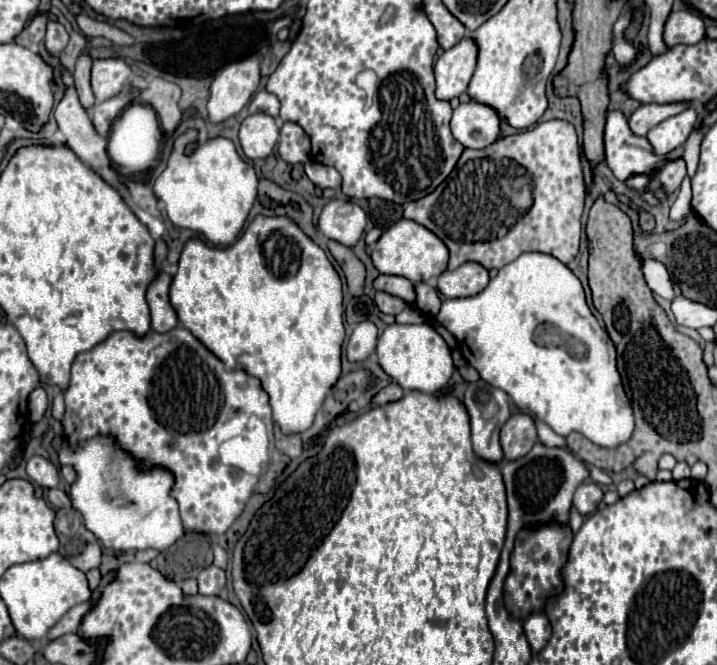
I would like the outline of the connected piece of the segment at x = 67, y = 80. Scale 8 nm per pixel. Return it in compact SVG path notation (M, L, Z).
M63 68L63 72L61 72L61 80L63 80L63 84L65 84L65 94L63 94L63 98L61 98L61 102L54 107L54 116L57 121L57 134L54 135L54 142L52 144L41 144L41 145L66 145L77 154L80 158L81 162L85 162L87 166L91 166L99 176L101 176L101 180L105 180L107 184L111 184L113 182L113 186L115 188L119 188L121 192L127 192L127 186L121 182L121 178L119 178L119 174L113 170L113 166L111 166L111 160L109 160L109 156L107 156L107 140L105 138L101 138L97 132L95 132L95 128L93 128L93 124L91 124L91 118L89 118L89 114L83 110L83 106L79 104L79 100L77 100L77 94L75 94L75 88L73 88L73 78L71 78L71 74L69 74L69 70L67 68Z

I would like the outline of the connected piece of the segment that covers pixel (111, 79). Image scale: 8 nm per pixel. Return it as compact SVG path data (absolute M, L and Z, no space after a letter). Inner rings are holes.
M121 58L95 60L91 70L91 88L97 102L105 102L121 94L131 80L131 68Z

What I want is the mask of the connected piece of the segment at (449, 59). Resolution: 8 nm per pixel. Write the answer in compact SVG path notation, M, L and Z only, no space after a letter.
M469 36L459 40L457 46L445 50L435 62L435 96L439 100L451 100L461 96L467 86L473 70L477 66L477 44L469 42Z

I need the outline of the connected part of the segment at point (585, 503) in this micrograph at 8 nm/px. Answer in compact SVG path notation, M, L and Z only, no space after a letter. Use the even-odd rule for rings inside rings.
M583 482L577 490L575 490L575 496L573 496L573 506L583 514L591 514L597 510L599 502L603 498L603 490L599 484L595 482Z

